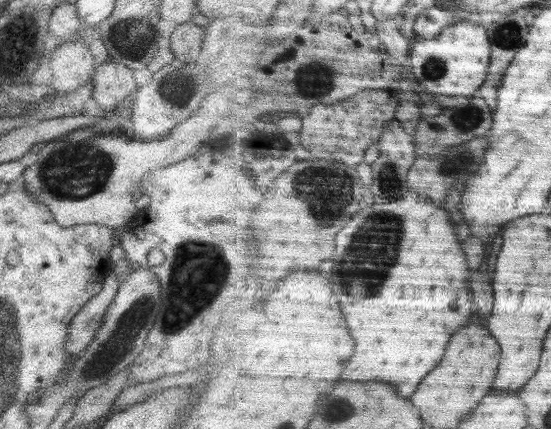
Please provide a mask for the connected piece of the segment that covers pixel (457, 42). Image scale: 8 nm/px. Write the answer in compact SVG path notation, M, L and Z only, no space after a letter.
M463 20L461 23L448 26L442 35L434 40L415 39L411 47L411 65L412 75L415 79L415 85L428 93L434 92L434 97L439 95L447 97L463 96L472 98L474 92L482 88L482 84L488 78L492 60L492 42L484 26L476 26L472 22Z

